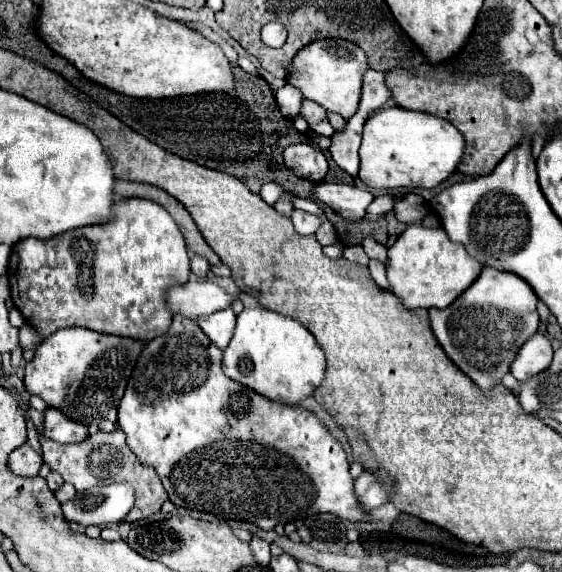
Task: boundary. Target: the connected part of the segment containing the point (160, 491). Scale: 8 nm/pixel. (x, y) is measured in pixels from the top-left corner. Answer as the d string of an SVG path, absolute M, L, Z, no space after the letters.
M115 430L111 434L99 432L79 444L57 444L45 438L43 432L39 432L39 442L43 448L43 462L53 472L59 472L65 482L73 484L77 492L83 492L85 488L91 488L97 484L109 484L109 482L119 482L119 480L127 480L135 484L135 496L137 496L135 498L135 518L125 518L125 522L135 522L135 520L141 520L141 518L147 518L159 512L161 504L167 500L167 492L161 486L157 472L151 466L143 466L137 460L137 456L127 448L125 434L121 430Z

